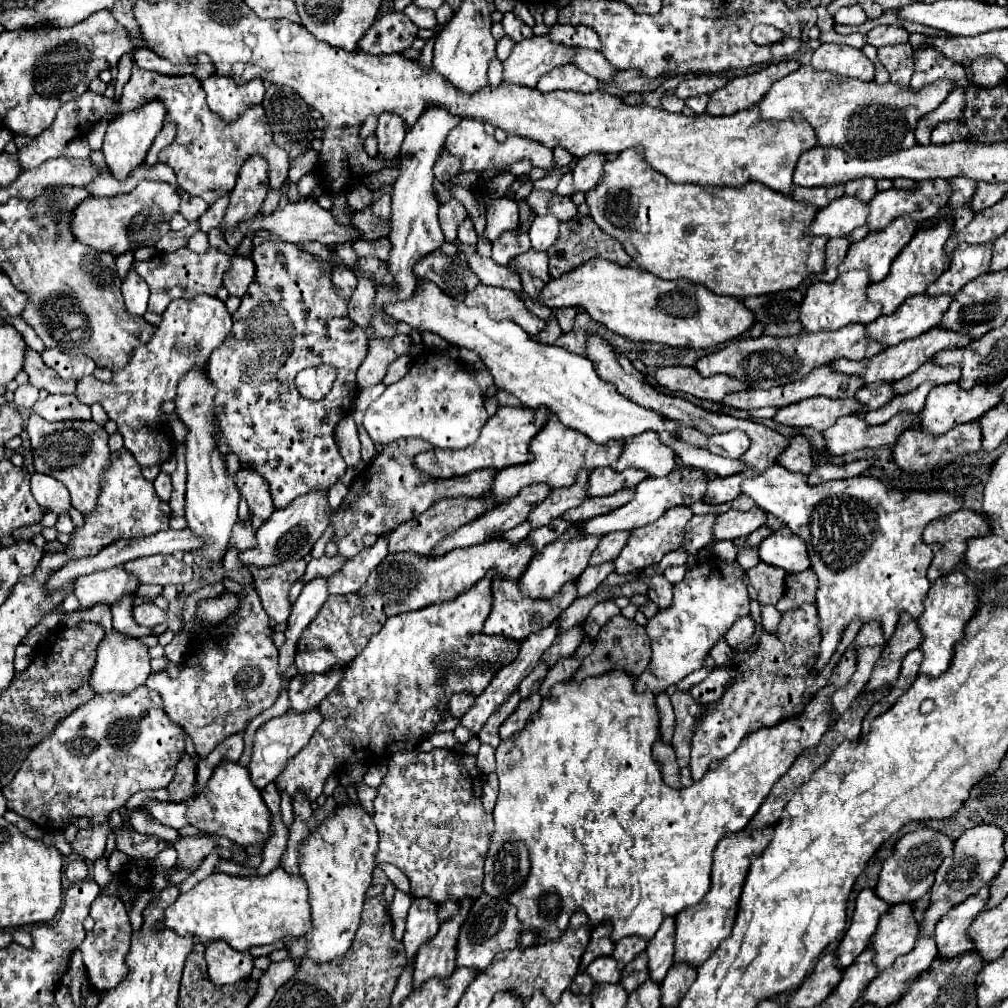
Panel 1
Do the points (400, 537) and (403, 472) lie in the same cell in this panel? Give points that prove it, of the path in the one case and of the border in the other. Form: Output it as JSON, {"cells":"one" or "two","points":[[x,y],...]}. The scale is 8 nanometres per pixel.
{"cells":"two","points":[[391,531],[398,528],[401,524],[416,518],[419,514],[426,512],[437,500],[462,495],[469,498],[482,498]]}

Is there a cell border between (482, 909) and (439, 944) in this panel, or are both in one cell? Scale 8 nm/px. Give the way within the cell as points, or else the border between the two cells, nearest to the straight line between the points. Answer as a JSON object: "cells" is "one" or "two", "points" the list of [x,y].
{"cells":"two","points":[[456,967],[456,941],[459,939],[460,927],[467,920],[468,913],[470,913],[473,899]]}

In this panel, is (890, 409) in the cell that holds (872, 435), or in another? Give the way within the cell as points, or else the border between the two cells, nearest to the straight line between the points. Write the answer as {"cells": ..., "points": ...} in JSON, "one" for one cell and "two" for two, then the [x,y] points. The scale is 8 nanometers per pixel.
{"cells":"two","points":[[863,417],[863,420],[869,424],[881,425],[891,420],[895,414],[907,412],[920,413]]}

